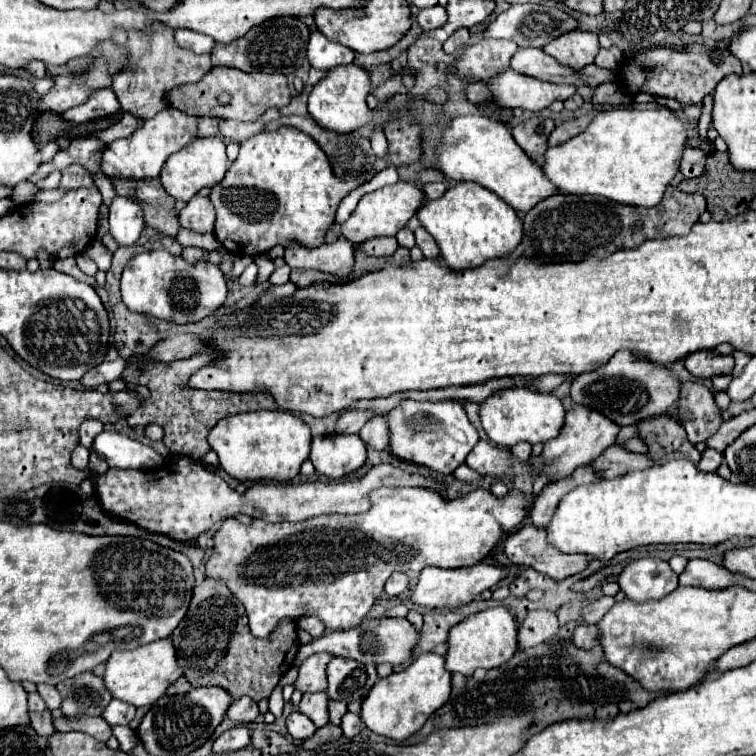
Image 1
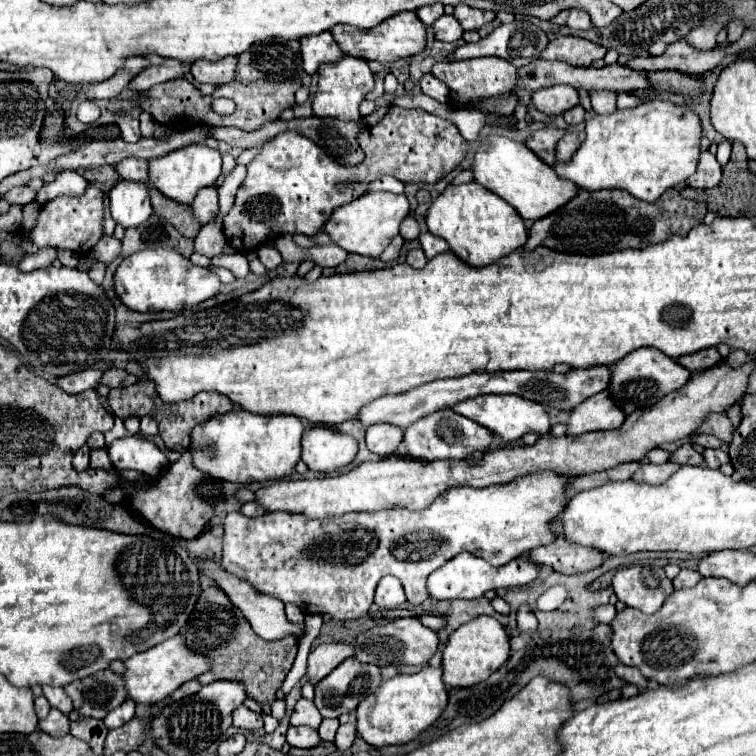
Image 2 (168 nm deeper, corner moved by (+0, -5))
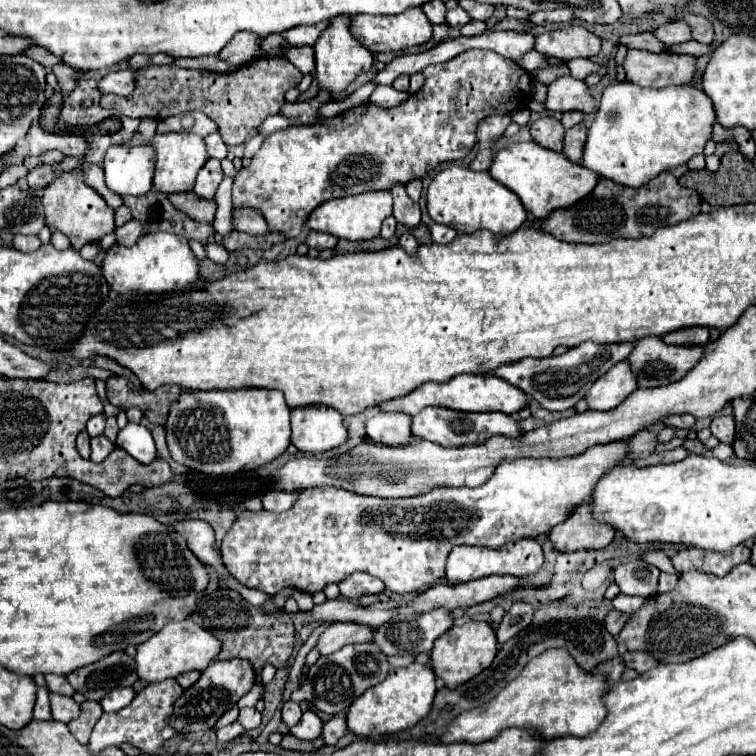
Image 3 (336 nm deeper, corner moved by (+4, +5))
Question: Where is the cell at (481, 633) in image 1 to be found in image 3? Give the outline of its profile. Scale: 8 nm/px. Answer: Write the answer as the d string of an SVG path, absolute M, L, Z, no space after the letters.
M468 620L462 624L454 624L446 634L442 634L436 642L434 648L430 652L430 660L432 660L432 670L438 678L444 680L444 684L448 688L456 688L464 682L468 682L470 678L474 678L476 674L480 674L482 670L486 670L494 656L496 656L496 634L494 628L488 622L480 622L480 620Z

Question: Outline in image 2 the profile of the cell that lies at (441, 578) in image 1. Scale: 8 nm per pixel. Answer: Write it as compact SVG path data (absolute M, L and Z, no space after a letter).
M468 552L458 554L454 560L448 560L444 566L434 570L428 576L428 594L430 598L436 600L474 600L484 596L488 590L498 590L498 588L514 588L514 586L524 586L536 580L538 576L538 566L534 562L528 562L526 558L520 558L520 562L512 560L500 568L484 562L482 558L476 558Z

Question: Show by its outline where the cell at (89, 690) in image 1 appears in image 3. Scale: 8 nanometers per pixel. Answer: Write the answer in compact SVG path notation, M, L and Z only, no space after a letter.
M112 652L106 658L68 674L68 682L74 690L82 692L88 700L100 700L120 684L132 686L136 680L136 660L126 652Z

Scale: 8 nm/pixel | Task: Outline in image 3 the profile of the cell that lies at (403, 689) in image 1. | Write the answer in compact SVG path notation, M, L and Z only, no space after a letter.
M410 664L406 668L392 668L384 682L368 688L356 702L352 702L346 724L348 730L362 738L380 738L386 734L396 734L400 730L416 726L432 706L436 694L436 676L430 666Z

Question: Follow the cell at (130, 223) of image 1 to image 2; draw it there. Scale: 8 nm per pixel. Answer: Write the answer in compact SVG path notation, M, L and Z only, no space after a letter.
M120 180L110 192L110 212L116 224L124 228L136 228L152 214L146 184Z

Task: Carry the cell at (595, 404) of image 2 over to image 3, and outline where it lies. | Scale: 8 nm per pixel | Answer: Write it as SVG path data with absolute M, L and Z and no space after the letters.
M620 362L608 370L586 394L586 402L590 410L612 410L620 406L634 390L636 390L636 374L628 362Z

